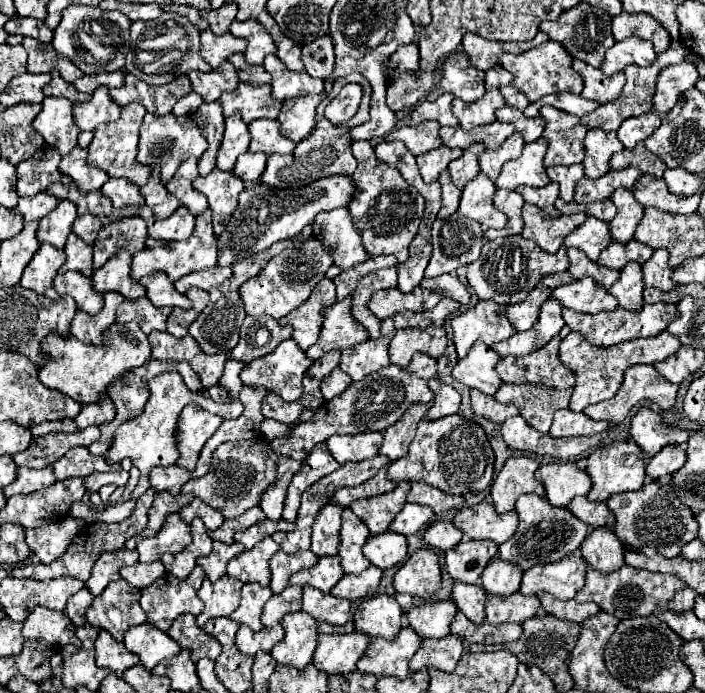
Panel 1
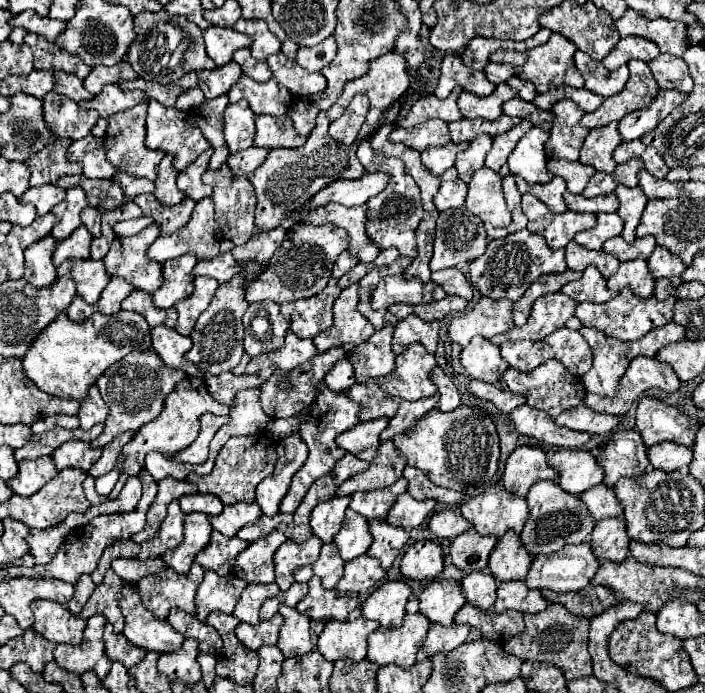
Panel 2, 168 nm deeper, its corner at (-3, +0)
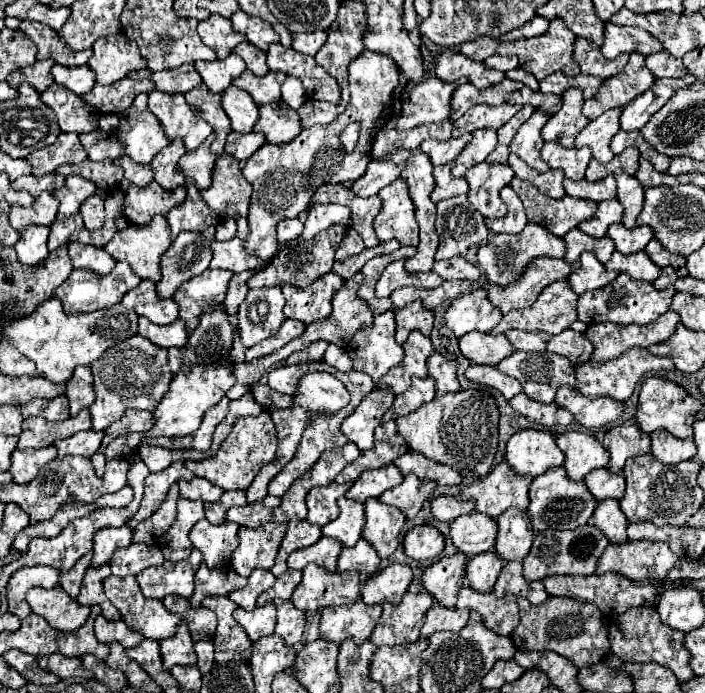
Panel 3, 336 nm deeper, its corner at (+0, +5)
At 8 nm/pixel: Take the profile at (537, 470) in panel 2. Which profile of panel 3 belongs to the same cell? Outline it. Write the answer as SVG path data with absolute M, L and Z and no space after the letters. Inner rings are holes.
M520 429L508 439L506 461L518 475L540 475L548 467L560 467L564 453L556 445L556 437L540 429Z

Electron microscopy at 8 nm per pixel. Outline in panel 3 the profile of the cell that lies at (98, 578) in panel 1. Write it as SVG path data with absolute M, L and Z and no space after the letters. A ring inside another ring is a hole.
M128 525L122 527L104 527L94 535L94 557L92 567L106 565L118 547L128 547L132 543L132 529Z

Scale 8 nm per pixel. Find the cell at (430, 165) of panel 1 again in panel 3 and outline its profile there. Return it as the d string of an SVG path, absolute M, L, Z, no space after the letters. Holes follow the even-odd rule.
M466 133L458 139L448 139L448 141L428 139L420 145L420 149L432 159L434 165L444 165L444 163L452 163L462 153L466 143L470 143L470 139L472 139L472 133Z

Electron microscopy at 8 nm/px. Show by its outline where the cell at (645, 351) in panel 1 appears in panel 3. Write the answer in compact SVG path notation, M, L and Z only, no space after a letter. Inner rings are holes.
M668 311L650 325L616 325L610 321L590 325L586 337L594 345L592 361L602 363L622 355L630 347L650 347L654 343L662 343L670 337L670 333L674 333L678 321L678 313Z

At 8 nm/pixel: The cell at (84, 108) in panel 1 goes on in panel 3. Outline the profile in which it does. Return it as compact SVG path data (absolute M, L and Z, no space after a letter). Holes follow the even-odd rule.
M120 79L112 85L94 85L90 93L82 95L88 103L92 103L102 113L122 113L128 109L138 93L150 93L154 89L154 83L150 79L134 81L134 79Z

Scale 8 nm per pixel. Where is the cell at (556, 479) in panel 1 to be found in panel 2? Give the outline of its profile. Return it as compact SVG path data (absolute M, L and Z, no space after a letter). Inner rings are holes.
M557 450L549 458L549 466L559 472L559 486L579 496L581 492L603 482L603 472L591 452L581 450Z

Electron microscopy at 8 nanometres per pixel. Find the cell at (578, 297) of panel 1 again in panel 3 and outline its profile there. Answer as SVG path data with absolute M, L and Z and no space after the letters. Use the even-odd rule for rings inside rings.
M582 253L580 267L568 277L568 283L580 295L598 287L606 287L610 281L614 281L616 275L616 271L606 271L594 253Z

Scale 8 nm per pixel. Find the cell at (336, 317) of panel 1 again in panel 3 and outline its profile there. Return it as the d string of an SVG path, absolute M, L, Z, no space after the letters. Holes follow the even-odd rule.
M356 273L354 277L350 277L348 281L344 281L344 285L338 289L338 293L336 293L334 299L332 299L334 309L332 309L332 313L330 313L328 319L314 321L312 325L306 325L304 333L302 333L298 339L292 339L290 343L286 343L286 347L278 349L276 353L272 353L272 355L268 355L268 357L262 357L258 365L264 367L264 369L268 369L272 363L284 361L290 353L294 353L294 351L298 351L298 349L302 349L302 347L308 347L310 343L314 343L314 341L318 341L318 339L324 339L324 341L334 343L334 345L338 345L338 347L346 347L348 341L350 341L350 337L352 337L358 329L364 329L364 327L370 327L370 325L372 325L372 311L370 311L368 303L356 295L356 293L358 293L358 287L362 285L362 279L364 279L364 275L362 275L362 273Z

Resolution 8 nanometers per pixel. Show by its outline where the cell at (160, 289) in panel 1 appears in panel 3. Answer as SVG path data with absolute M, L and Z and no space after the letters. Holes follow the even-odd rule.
M182 231L172 239L168 253L160 257L162 281L156 283L156 291L162 299L172 297L176 287L200 273L204 273L212 259L210 241L200 233Z

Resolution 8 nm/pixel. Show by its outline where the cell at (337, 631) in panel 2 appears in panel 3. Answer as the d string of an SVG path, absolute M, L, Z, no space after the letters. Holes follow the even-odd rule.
M362 599L348 605L328 605L322 609L320 637L334 643L352 637L356 643L364 643L376 627L380 613L382 605L366 605Z

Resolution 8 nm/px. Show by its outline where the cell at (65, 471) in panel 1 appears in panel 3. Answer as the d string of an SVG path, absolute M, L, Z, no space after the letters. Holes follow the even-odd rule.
M88 429L88 431L80 431L80 433L76 433L76 435L68 437L68 439L62 439L58 443L54 443L54 445L58 449L58 457L64 457L64 455L92 457L100 447L102 437L104 437L102 431Z

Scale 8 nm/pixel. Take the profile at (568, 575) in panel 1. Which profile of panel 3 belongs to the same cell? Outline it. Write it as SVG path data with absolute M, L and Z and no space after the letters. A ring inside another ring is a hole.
M586 523L574 531L542 531L534 537L530 553L524 557L524 579L538 581L546 575L592 575L596 571L598 557L606 549L608 539L606 535L594 527L592 523Z

